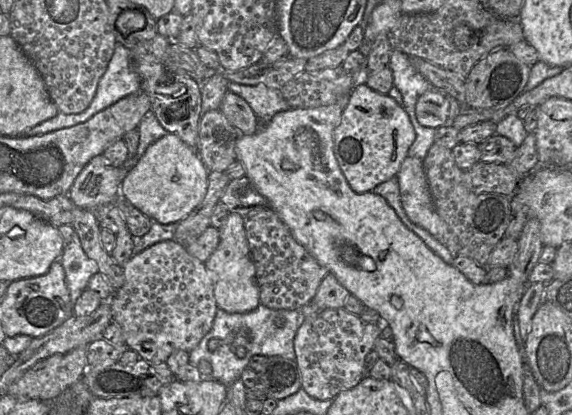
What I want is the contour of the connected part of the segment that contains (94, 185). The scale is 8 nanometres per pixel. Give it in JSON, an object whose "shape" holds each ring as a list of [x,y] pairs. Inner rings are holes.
{"shape":[[[101,154],[92,158],[74,180],[68,196],[79,208],[96,210],[115,201],[122,184],[122,169],[112,166]]]}

